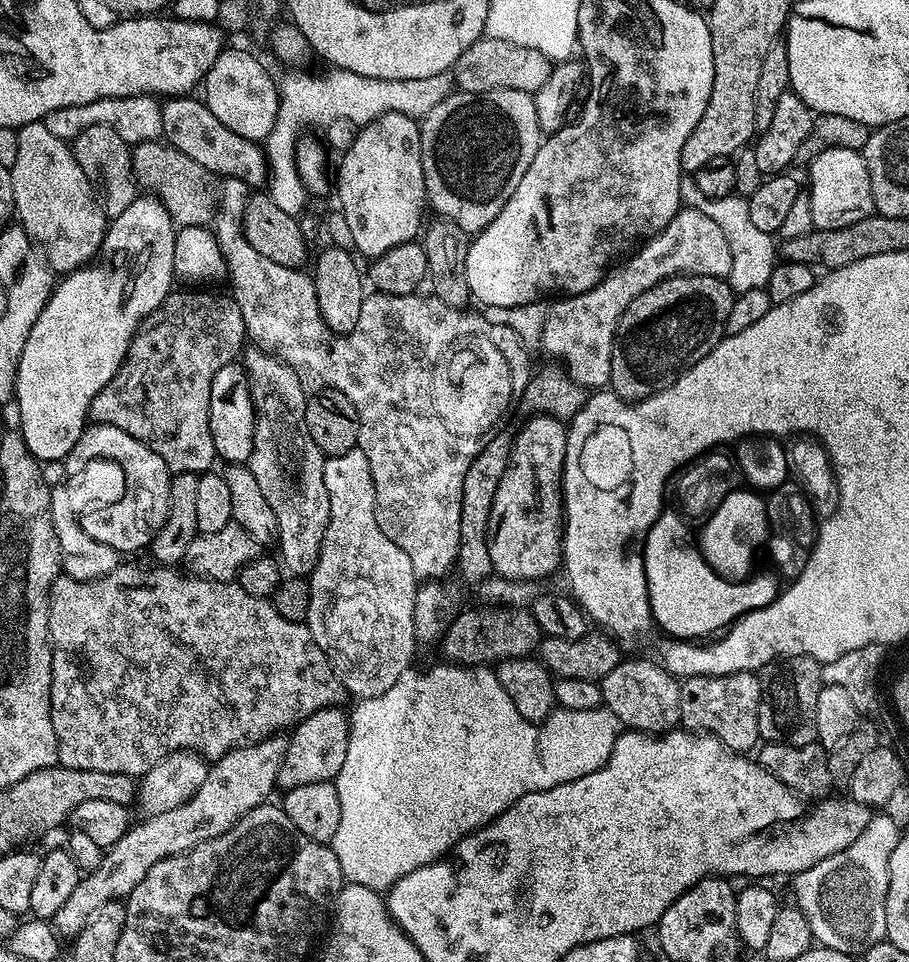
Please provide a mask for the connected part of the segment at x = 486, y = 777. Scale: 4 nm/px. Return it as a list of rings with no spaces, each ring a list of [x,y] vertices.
[[[440,662],[437,668],[429,672],[403,672],[382,694],[365,700],[357,699],[353,708],[350,708],[348,729],[350,740],[346,746],[346,760],[342,762],[342,770],[336,775],[334,781],[338,790],[338,803],[342,805],[342,818],[338,821],[338,834],[334,834],[331,842],[333,854],[338,858],[338,866],[342,870],[345,881],[358,886],[373,888],[374,891],[383,893],[385,890],[398,883],[403,876],[410,874],[410,870],[433,864],[440,857],[448,855],[452,847],[463,836],[477,832],[483,824],[488,824],[495,816],[502,814],[518,798],[526,794],[534,794],[542,790],[550,790],[554,786],[562,786],[562,782],[574,782],[578,778],[586,778],[586,774],[594,774],[610,758],[614,750],[614,742],[620,737],[622,725],[619,718],[609,708],[560,708],[553,707],[548,717],[539,723],[527,720],[514,706],[510,694],[506,694],[504,680],[496,677],[491,667],[465,666],[451,662]]]

